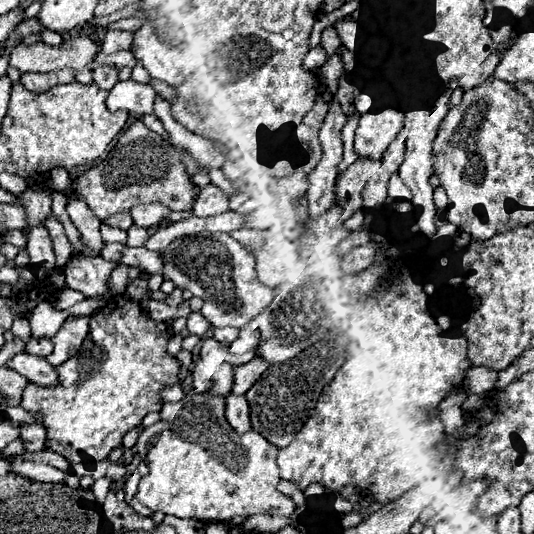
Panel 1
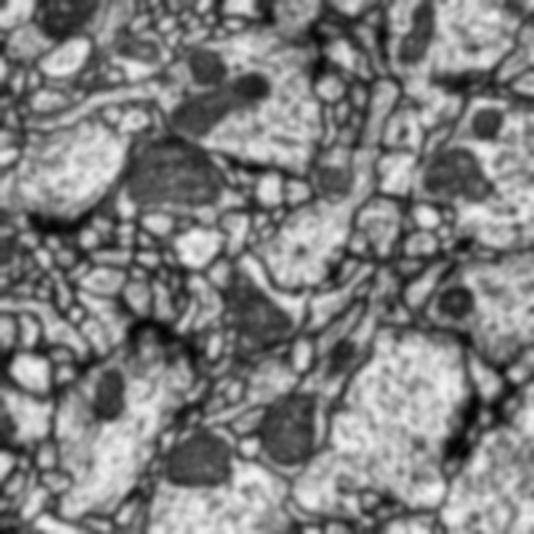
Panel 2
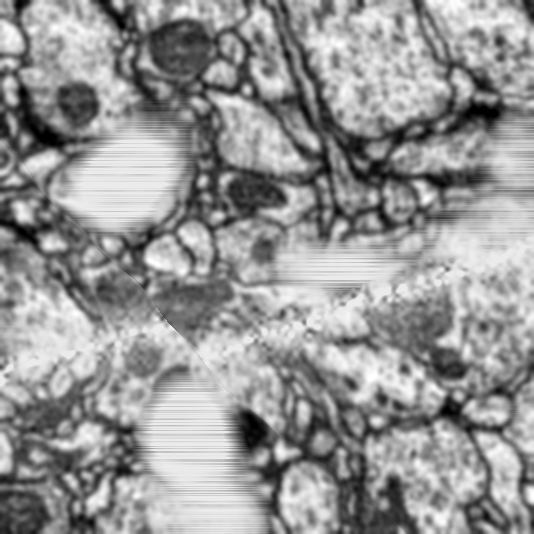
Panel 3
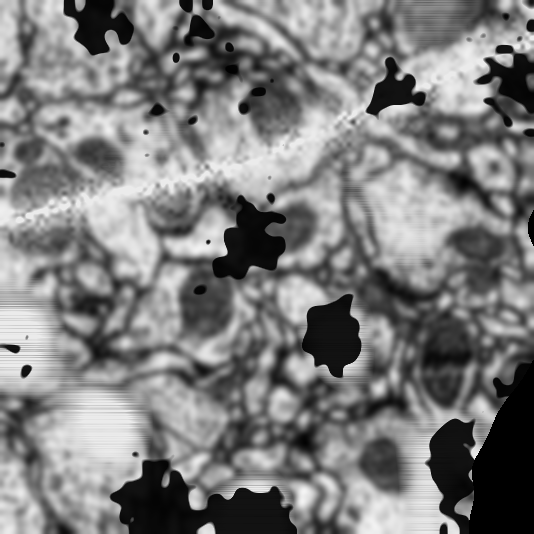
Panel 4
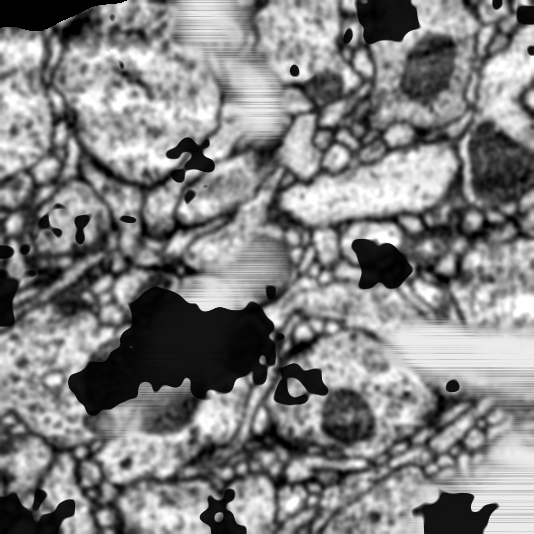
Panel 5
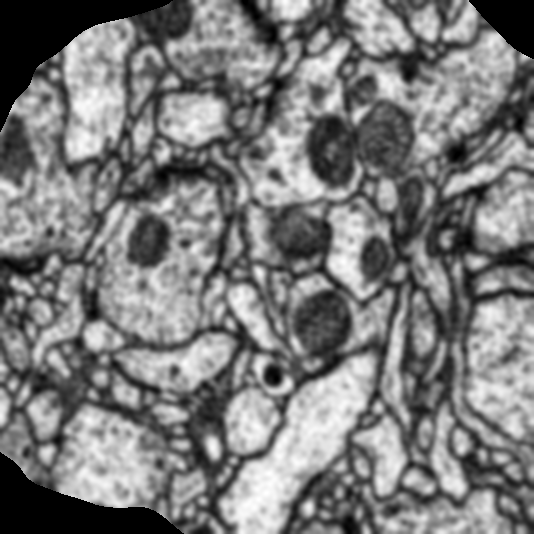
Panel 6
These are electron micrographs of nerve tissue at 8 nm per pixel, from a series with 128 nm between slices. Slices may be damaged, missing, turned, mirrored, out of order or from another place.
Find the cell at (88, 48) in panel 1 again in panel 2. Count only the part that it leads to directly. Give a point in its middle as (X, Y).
(45, 101)

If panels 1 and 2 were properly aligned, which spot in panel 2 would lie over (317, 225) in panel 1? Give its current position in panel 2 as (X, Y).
(354, 248)

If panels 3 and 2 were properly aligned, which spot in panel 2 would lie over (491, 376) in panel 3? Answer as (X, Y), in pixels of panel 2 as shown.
(524, 111)

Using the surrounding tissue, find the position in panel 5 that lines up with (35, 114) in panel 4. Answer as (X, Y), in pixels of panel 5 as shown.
(107, 462)

